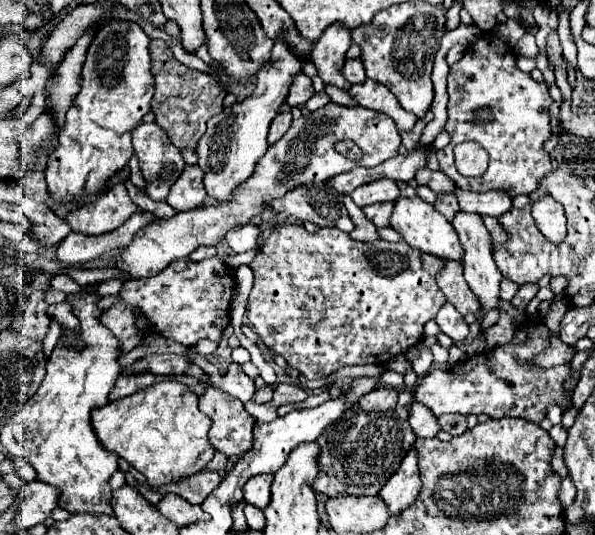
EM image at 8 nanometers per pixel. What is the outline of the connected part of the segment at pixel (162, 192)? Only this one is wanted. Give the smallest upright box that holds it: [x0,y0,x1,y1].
[133,123,185,201]

